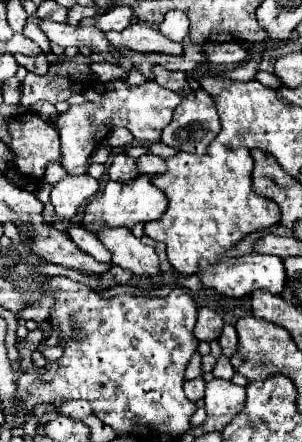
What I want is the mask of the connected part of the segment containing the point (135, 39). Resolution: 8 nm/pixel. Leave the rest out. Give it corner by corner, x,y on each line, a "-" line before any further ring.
144,22
130,24
122,32
108,32
106,38
114,48
124,46
132,52
162,52
162,54
172,54
172,56
182,56
184,52
182,44
176,44
164,38
164,34
158,28

